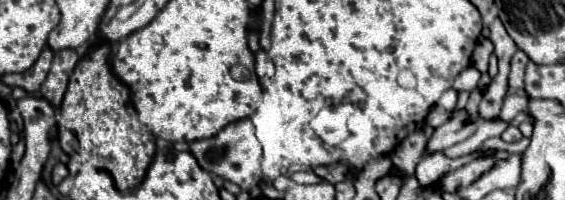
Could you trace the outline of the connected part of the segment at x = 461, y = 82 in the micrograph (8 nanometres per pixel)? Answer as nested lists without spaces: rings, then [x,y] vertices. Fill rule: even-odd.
[[[466,67],[454,81],[454,89],[456,91],[472,91],[478,85],[480,79],[480,71],[474,67]]]

